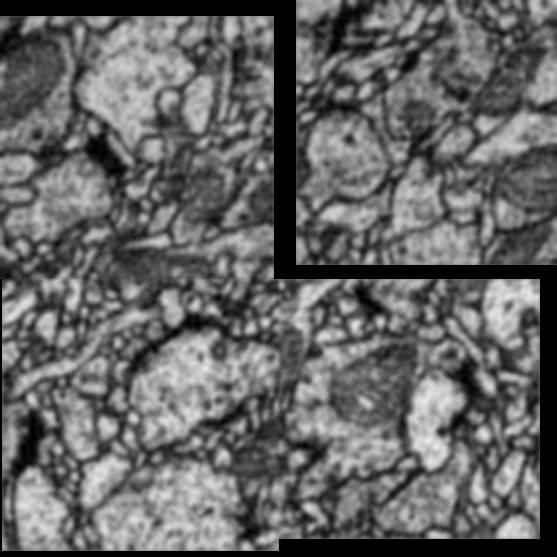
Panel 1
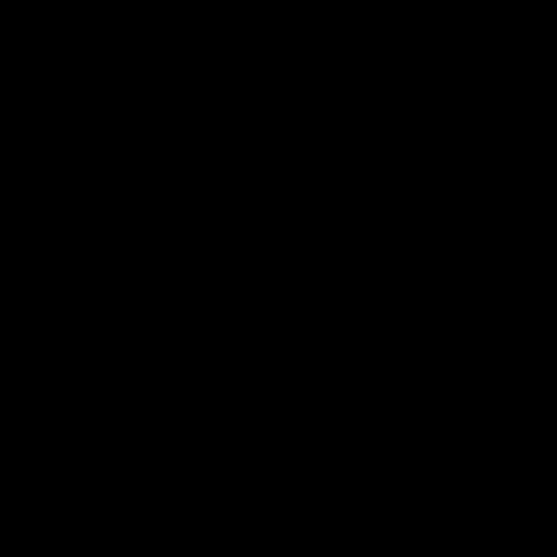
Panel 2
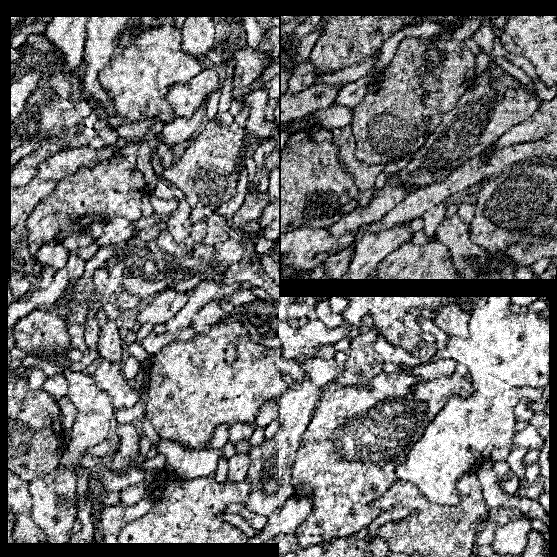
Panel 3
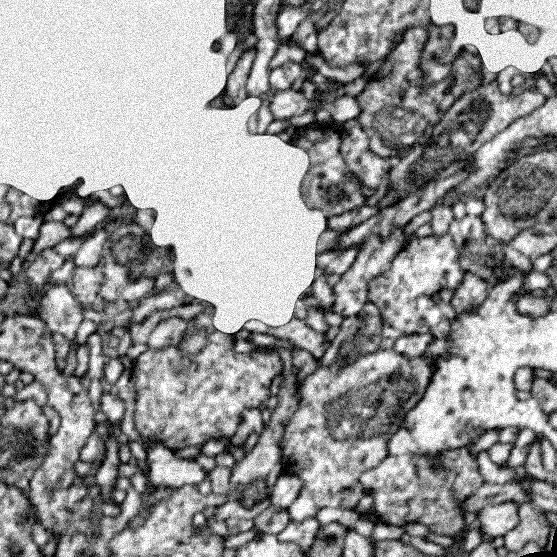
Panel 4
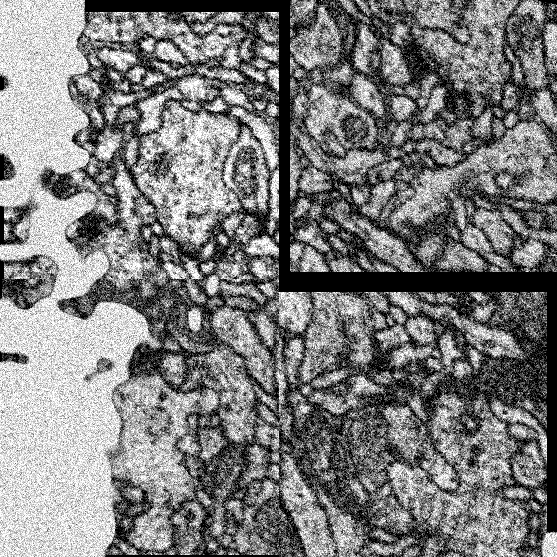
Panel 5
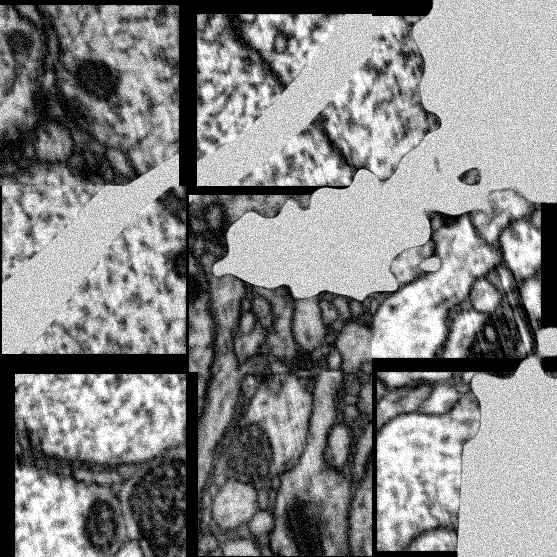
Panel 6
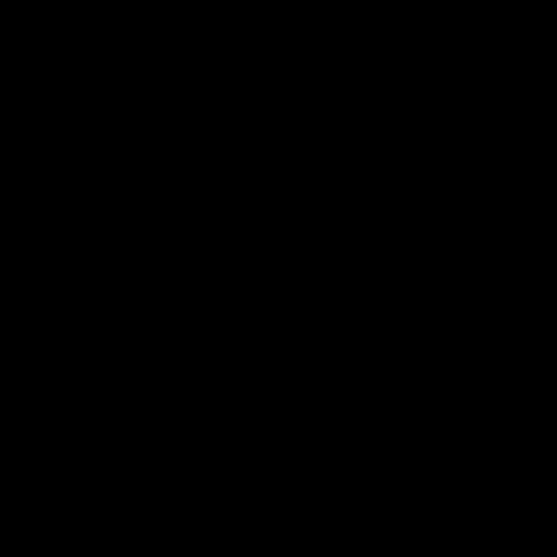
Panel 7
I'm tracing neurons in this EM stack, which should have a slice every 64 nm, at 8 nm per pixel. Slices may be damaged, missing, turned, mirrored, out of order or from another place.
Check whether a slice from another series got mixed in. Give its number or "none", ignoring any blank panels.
6

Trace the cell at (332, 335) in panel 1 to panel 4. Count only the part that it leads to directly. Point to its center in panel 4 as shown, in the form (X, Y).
(189, 335)

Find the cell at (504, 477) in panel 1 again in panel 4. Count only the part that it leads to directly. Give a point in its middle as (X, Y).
(496, 521)

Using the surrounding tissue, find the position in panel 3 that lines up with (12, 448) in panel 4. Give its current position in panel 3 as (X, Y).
(30, 440)

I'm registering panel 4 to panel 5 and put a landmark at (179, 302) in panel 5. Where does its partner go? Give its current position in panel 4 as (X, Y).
(339, 354)

